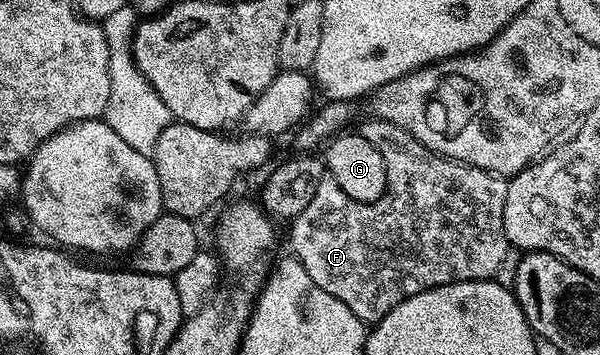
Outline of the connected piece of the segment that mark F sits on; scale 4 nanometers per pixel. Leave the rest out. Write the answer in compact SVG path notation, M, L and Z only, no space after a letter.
M375 118L368 120L358 128L358 133L368 140L383 157L386 165L386 190L383 195L371 204L358 203L346 196L331 180L323 180L316 188L311 203L289 223L288 227L290 227L290 246L294 249L291 250L293 257L298 258L300 264L304 264L304 272L308 272L312 284L316 284L321 290L328 292L328 296L336 296L336 300L348 304L348 308L352 308L352 312L356 312L356 316L361 322L373 324L379 322L384 316L388 316L388 312L392 312L392 308L396 308L396 304L425 290L431 290L437 286L447 286L453 282L480 282L495 277L502 262L508 257L508 243L504 236L504 200L506 199L507 179L497 174L489 174L487 170L481 170L463 162L453 162L451 158L443 158L442 155L434 153L424 144L420 144L399 126L393 126L391 122Z

